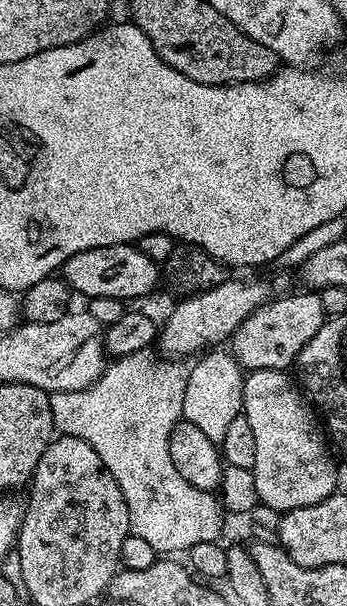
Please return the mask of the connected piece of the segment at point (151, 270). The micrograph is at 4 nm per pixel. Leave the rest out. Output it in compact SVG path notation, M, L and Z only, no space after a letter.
M112 244L76 252L76 256L72 256L62 265L60 274L70 285L71 291L75 295L83 294L83 299L112 296L129 300L129 298L142 298L145 294L153 292L158 276L160 280L160 266L148 256L144 256L144 252L140 252L137 245Z

